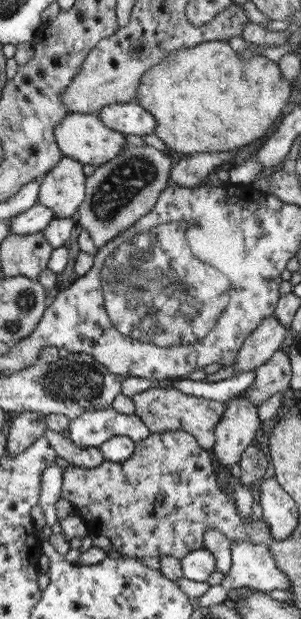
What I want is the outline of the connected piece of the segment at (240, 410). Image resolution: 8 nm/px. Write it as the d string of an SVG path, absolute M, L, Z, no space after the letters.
M244 393L232 397L226 405L222 421L216 425L216 445L212 447L216 459L228 469L238 463L260 425L258 405Z

